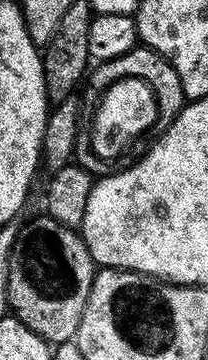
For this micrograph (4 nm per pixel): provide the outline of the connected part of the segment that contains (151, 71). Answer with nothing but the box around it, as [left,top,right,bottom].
[78,43,186,138]

